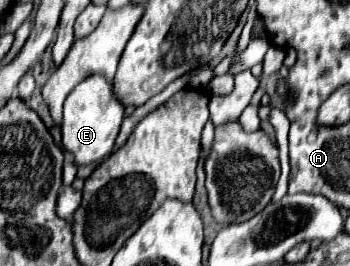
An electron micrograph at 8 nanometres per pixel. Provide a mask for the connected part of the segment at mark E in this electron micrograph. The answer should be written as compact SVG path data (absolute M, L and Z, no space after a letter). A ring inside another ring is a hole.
M92 75L84 79L64 101L64 121L62 121L62 145L74 155L74 165L84 167L104 159L118 137L124 107L112 93L112 85L106 83L102 75Z

